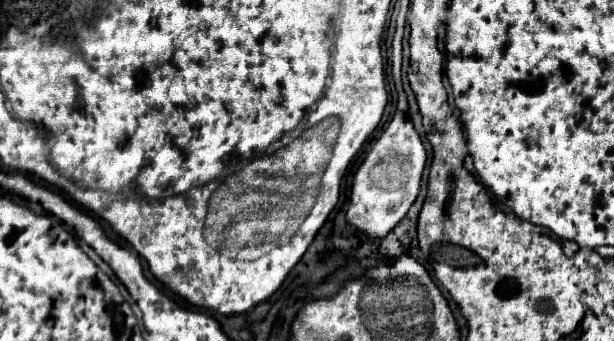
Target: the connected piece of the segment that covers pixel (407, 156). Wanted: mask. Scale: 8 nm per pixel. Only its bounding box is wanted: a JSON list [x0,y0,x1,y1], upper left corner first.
[346,100,426,238]

